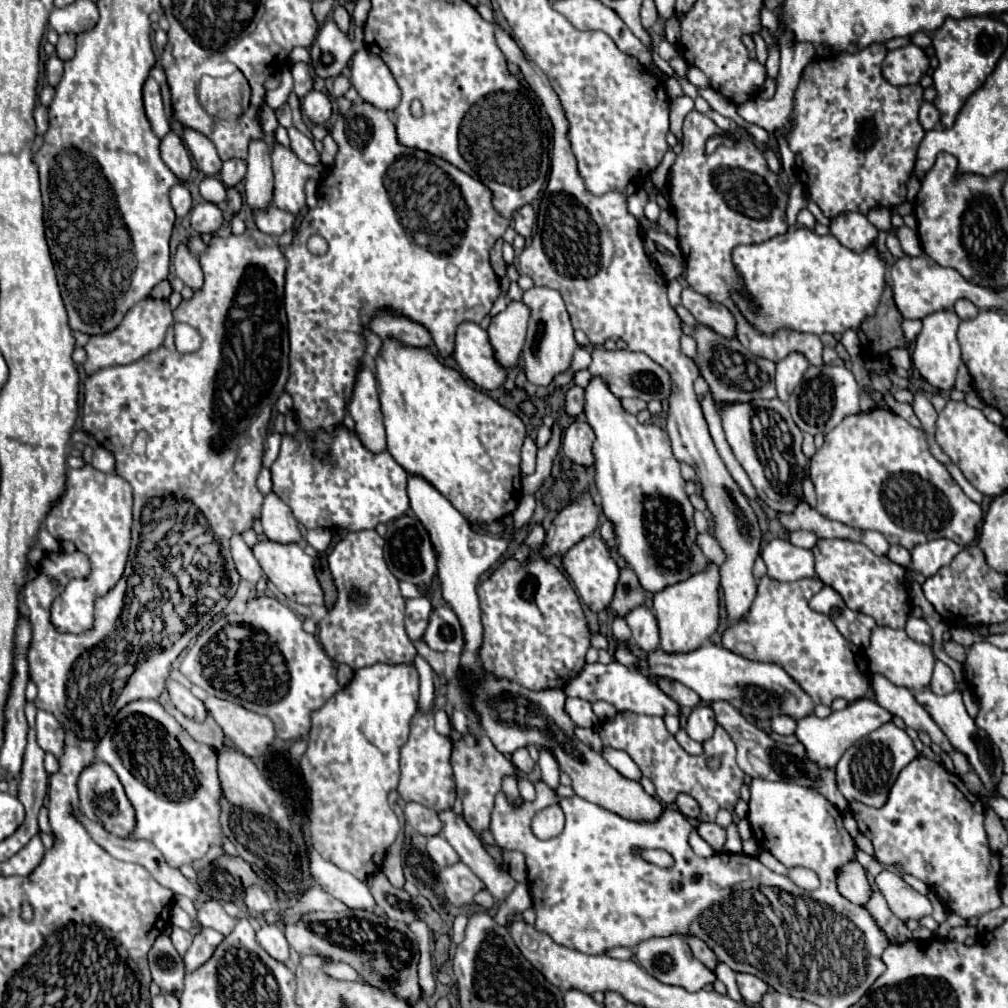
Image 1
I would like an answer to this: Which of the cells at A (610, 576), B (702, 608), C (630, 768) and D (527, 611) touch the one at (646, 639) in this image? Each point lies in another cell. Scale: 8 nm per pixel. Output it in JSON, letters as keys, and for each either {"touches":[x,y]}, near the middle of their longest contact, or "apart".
{"A":"apart","B":{"touches":[657,626]},"C":"apart","D":"apart"}

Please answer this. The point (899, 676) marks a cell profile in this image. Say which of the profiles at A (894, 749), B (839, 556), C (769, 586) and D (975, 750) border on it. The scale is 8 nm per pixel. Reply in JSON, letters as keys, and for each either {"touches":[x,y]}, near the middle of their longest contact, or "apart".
{"A":"apart","B":{"touches":[890,627]},"C":{"touches":[868,664]},"D":{"touches":[921,690]}}

